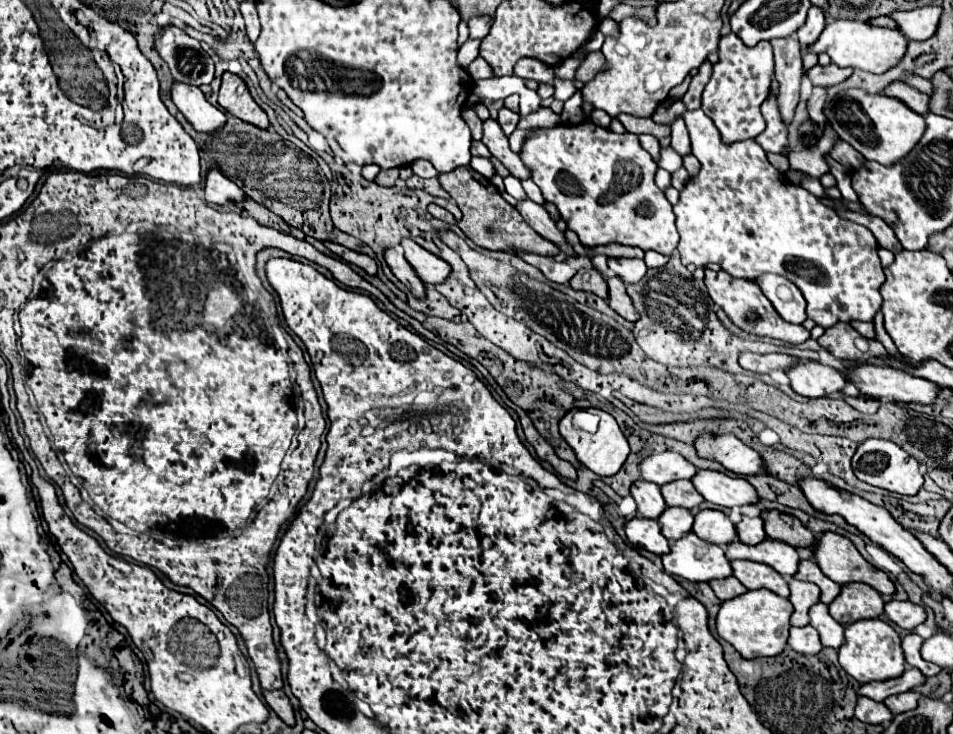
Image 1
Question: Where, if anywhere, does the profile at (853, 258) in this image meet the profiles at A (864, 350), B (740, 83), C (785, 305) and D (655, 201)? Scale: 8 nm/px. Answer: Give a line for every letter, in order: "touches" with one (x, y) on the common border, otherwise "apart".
A: touches (837, 323)
B: touches (718, 130)
C: touches (790, 281)
D: touches (676, 227)

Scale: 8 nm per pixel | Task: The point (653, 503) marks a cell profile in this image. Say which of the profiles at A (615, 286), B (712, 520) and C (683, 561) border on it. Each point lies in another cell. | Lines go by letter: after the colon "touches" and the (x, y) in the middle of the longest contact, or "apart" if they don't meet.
A: apart
B: apart
C: apart

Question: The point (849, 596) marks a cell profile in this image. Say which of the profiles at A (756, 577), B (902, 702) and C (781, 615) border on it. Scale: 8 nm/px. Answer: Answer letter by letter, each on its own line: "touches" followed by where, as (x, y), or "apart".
A: apart
B: apart
C: apart

